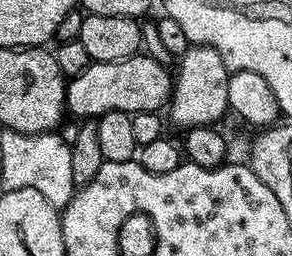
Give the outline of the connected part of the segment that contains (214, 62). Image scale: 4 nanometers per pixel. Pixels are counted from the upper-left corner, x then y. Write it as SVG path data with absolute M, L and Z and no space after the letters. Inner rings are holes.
M201 44L191 45L190 49L186 51L185 54L181 55L180 61L182 62L178 66L178 74L176 70L176 77L172 82L172 93L170 95L170 101L168 103L168 111L170 110L170 118L175 122L176 125L182 126L182 128L189 128L195 126L209 126L211 124L217 123L217 118L222 118L225 114L228 114L230 110L230 101L228 100L228 80L231 76L231 71L227 70L226 65L224 64L224 60L221 56L218 55L216 51L210 46L204 46Z

